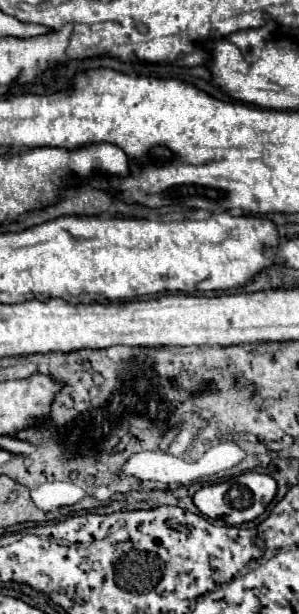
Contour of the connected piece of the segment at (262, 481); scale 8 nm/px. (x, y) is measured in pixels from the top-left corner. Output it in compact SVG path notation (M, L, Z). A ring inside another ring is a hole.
M245 472L241 476L235 476L231 480L215 482L215 484L205 484L201 490L195 492L193 502L199 508L199 512L207 518L223 518L227 524L237 526L243 522L251 522L257 516L265 512L269 502L275 498L277 484L269 474L259 474L259 472Z

